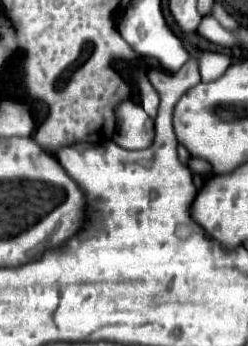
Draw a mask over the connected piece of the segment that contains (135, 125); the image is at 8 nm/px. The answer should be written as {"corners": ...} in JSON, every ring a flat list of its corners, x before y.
{"corners":[[124,102,118,108,118,130,112,140,126,150,144,150,154,142,154,120,150,120,140,104]]}

